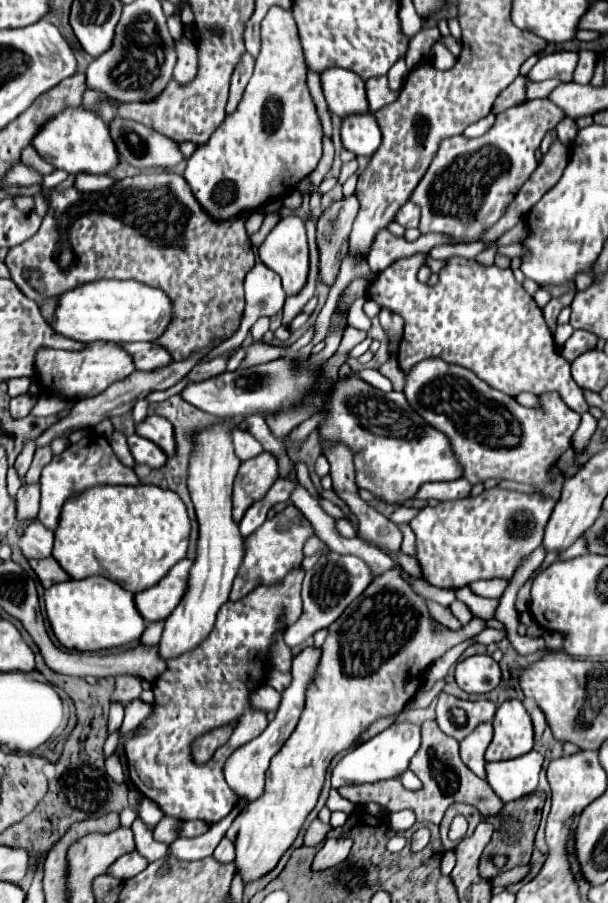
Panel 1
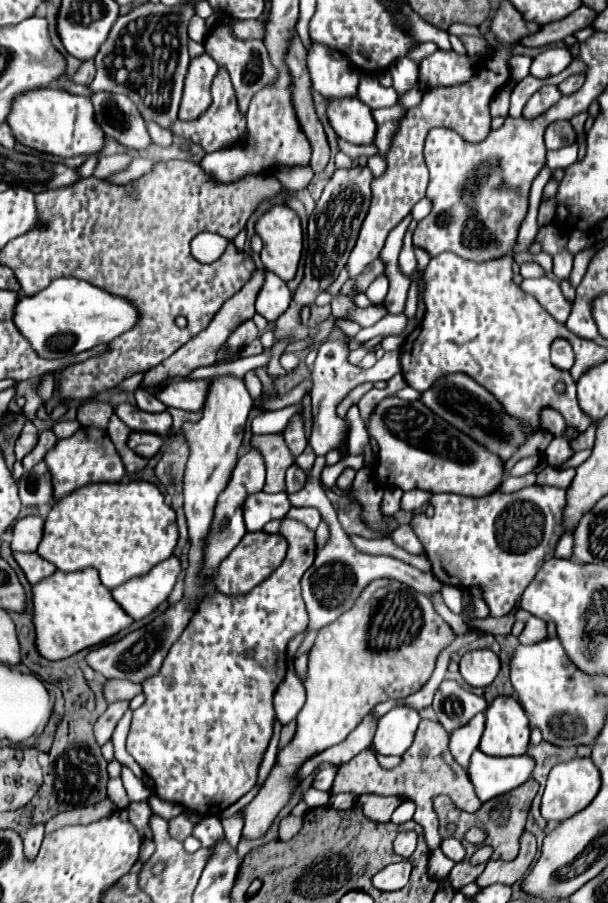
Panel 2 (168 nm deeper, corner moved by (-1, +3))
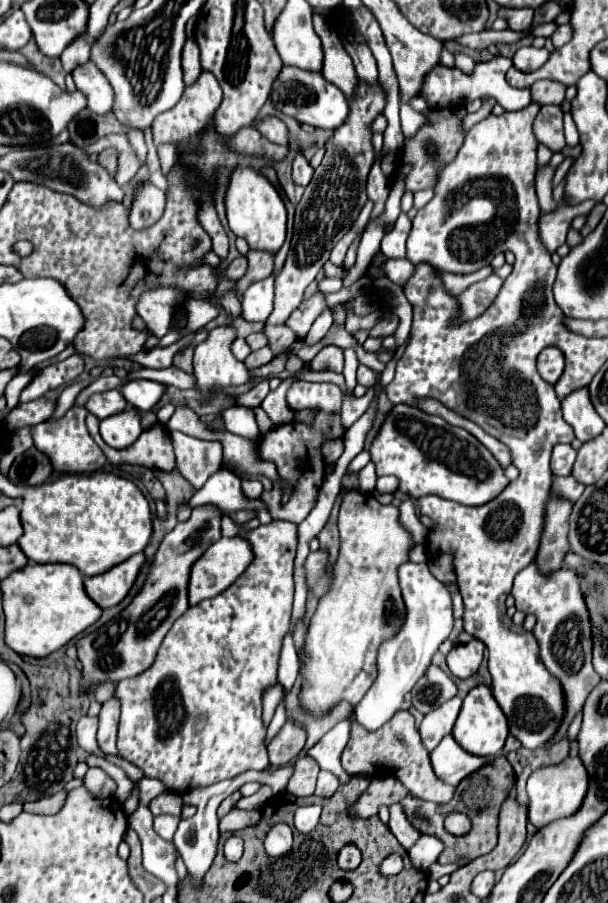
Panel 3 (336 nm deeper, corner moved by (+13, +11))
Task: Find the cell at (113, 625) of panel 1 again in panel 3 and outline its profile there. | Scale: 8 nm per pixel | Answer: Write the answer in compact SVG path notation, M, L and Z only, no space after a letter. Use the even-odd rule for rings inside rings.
M29 563L1 581L5 643L19 655L47 657L91 627L103 609L85 593L83 575L73 565Z

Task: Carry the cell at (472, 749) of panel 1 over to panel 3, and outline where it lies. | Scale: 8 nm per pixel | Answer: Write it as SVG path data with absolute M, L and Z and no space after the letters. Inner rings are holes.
M453 697L449 703L437 707L437 711L425 715L419 731L427 751L433 751L445 735L451 735L459 711L461 711L461 697Z

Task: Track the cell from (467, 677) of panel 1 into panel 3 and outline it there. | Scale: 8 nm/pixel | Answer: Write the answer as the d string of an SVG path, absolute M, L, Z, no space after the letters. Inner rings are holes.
M477 639L455 645L447 655L449 671L459 679L467 679L467 677L475 675L483 661L483 649L485 649L485 645Z

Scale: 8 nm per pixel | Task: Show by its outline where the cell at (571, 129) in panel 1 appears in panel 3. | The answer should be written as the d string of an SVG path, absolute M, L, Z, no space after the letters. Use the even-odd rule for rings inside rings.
M541 79L531 85L533 101L539 105L561 105L565 101L565 85L551 79Z

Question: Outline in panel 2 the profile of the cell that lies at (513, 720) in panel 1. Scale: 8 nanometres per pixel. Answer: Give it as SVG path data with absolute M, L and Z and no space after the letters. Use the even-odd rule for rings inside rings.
M497 697L485 711L485 731L479 749L493 757L523 755L529 747L529 721L515 697Z

